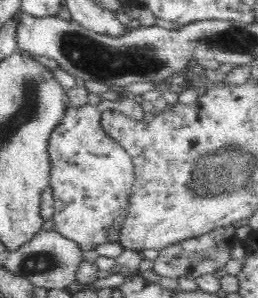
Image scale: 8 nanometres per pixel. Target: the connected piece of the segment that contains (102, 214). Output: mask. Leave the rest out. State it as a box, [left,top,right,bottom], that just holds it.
[48,99,144,251]

